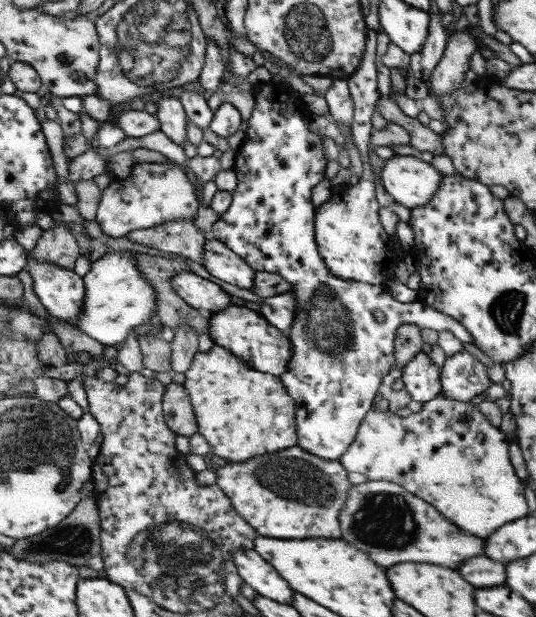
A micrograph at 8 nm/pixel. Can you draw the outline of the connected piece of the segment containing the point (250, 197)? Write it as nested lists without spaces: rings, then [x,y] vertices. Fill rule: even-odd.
[[[272,79],[266,82],[260,82],[256,85],[255,105],[251,117],[248,119],[248,127],[245,131],[244,140],[236,151],[235,163],[232,167],[239,176],[239,185],[236,186],[236,189],[233,191],[232,205],[228,208],[226,213],[219,216],[217,221],[213,223],[212,231],[213,236],[216,239],[223,241],[230,249],[233,249],[242,257],[242,259],[245,259],[248,262],[248,265],[256,272],[269,271],[277,273],[278,275],[284,276],[284,279],[293,285],[291,293],[296,296],[296,304],[298,307],[296,308],[295,324],[289,329],[287,336],[294,344],[295,355],[294,358],[291,359],[290,370],[288,370],[286,374],[282,374],[281,379],[286,384],[288,393],[295,399],[298,407],[298,415],[296,416],[299,432],[298,446],[303,447],[308,452],[312,452],[312,455],[320,456],[322,459],[339,460],[347,453],[352,442],[355,441],[356,436],[359,433],[359,427],[362,426],[363,419],[367,417],[367,413],[374,407],[374,397],[376,397],[378,391],[380,391],[382,379],[392,371],[392,367],[394,367],[396,363],[396,331],[398,331],[404,323],[413,323],[422,328],[433,329],[434,331],[439,332],[449,331],[462,342],[473,343],[475,339],[473,339],[472,334],[467,330],[467,327],[464,327],[460,321],[456,321],[451,315],[446,315],[445,313],[438,311],[435,307],[419,301],[400,303],[400,301],[396,301],[394,295],[391,294],[391,290],[387,288],[387,285],[372,285],[356,280],[345,280],[339,275],[336,275],[331,268],[327,266],[325,259],[320,253],[319,244],[316,239],[316,208],[314,207],[314,203],[312,203],[312,189],[326,177],[326,165],[328,165],[328,161],[330,161],[328,160],[328,154],[326,154],[326,150],[324,150],[323,147],[323,141],[327,137],[320,138],[320,136],[312,133],[312,131],[308,129],[308,126],[306,126],[306,119],[308,119],[312,113],[306,110],[306,105],[302,104],[300,96],[294,97],[294,95],[290,95],[290,93],[287,92],[287,87],[288,85],[285,84],[274,83]],[[376,309],[380,310],[384,315],[382,324],[378,323],[376,317],[374,317],[374,311],[376,311]]]

